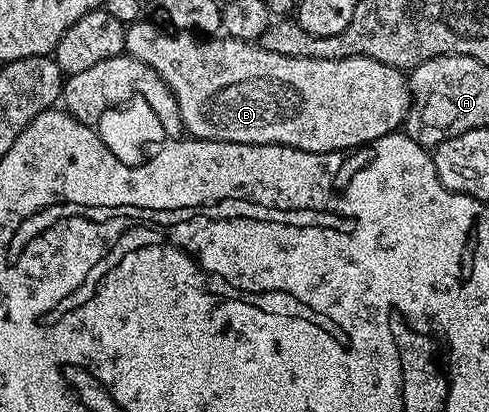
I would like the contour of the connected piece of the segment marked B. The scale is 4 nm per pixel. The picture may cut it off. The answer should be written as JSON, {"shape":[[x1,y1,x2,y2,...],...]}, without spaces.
{"shape":[[138,19,126,28,125,53,146,61,169,84,179,107,181,128,190,138,252,145,286,145,312,153,340,153,357,149,360,145,369,145,383,135,398,132,405,124,410,105,406,74,387,63,381,63,379,59,307,59,275,55,275,51,262,49,257,43,198,39,173,31,157,33,158,26,150,21]]}

